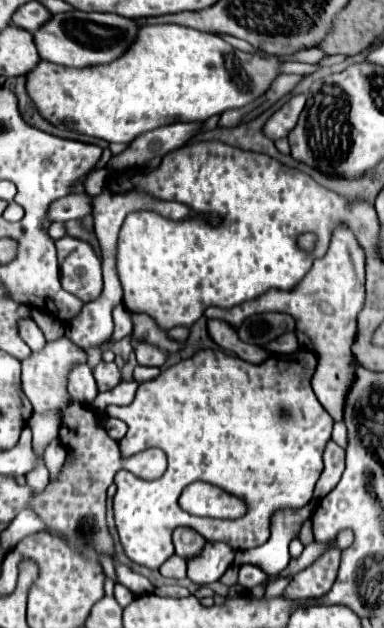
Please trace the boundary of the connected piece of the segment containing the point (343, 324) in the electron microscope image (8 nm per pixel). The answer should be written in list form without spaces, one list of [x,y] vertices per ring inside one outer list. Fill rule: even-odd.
[[[338,227],[334,231],[328,253],[320,261],[314,261],[312,269],[298,283],[298,287],[290,291],[270,289],[258,299],[246,301],[232,309],[210,307],[204,315],[208,319],[228,321],[228,325],[232,325],[234,329],[238,329],[242,321],[254,313],[282,311],[292,315],[296,321],[296,331],[308,335],[318,355],[318,367],[312,377],[312,389],[322,407],[330,413],[330,417],[334,421],[342,421],[342,403],[346,403],[346,391],[350,391],[350,383],[354,383],[354,357],[350,347],[356,333],[356,317],[364,305],[364,261],[364,251],[352,231],[346,227]]]

